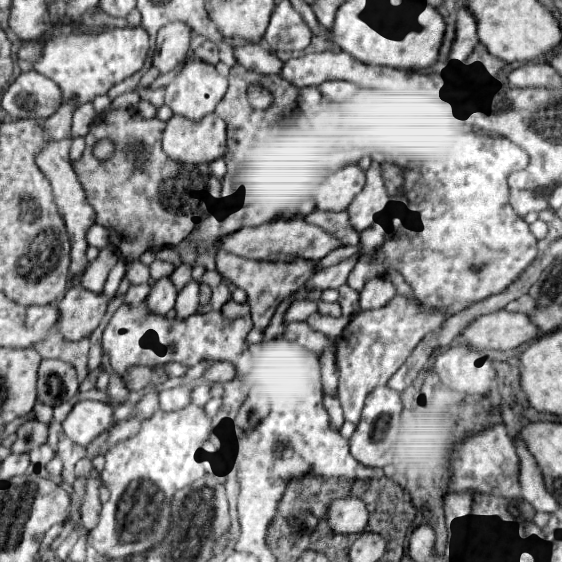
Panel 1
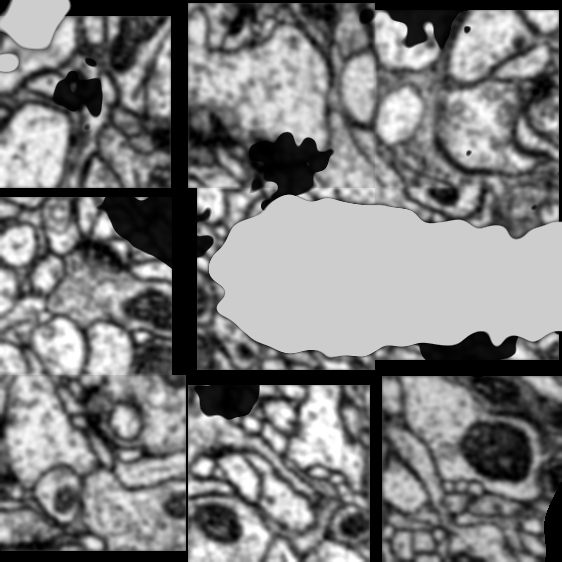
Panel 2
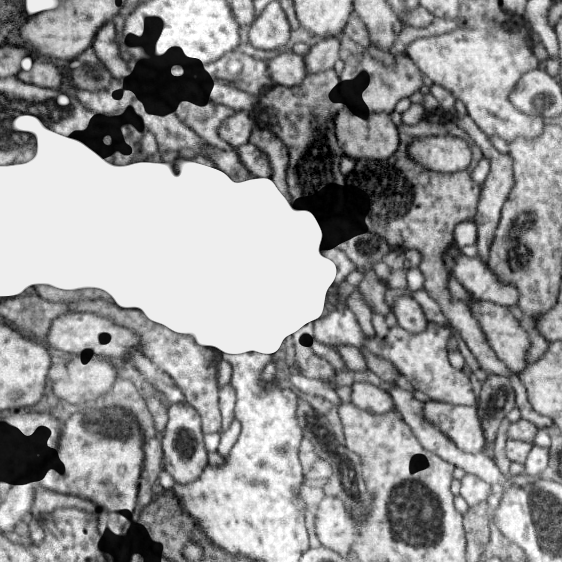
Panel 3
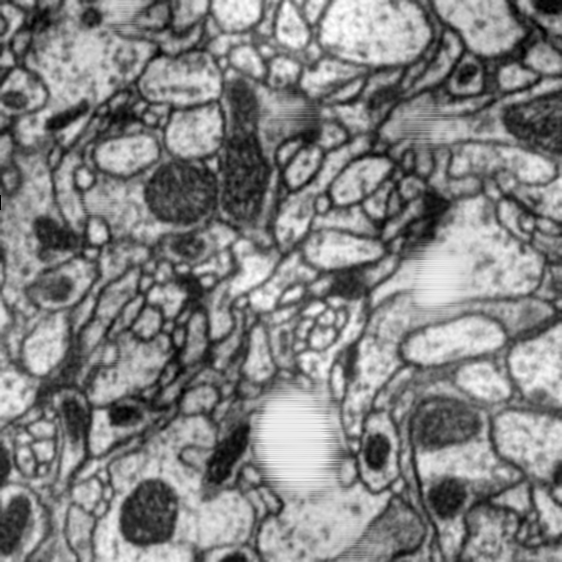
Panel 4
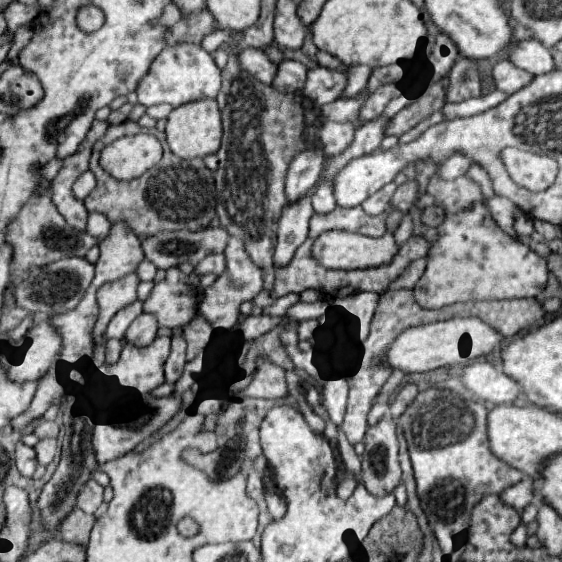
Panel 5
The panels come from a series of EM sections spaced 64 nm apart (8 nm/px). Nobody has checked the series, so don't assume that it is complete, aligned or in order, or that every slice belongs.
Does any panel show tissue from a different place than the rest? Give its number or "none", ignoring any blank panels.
none

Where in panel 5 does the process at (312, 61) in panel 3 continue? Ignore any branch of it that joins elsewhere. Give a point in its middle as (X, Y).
(255, 62)

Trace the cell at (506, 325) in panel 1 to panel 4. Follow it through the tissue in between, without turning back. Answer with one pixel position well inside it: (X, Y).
(466, 337)

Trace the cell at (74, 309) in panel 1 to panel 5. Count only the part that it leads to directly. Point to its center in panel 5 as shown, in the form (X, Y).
(32, 358)

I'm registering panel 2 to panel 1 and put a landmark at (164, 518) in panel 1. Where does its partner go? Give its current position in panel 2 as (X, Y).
(505, 430)

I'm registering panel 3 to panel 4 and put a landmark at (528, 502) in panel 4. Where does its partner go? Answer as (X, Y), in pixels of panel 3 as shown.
(33, 502)

